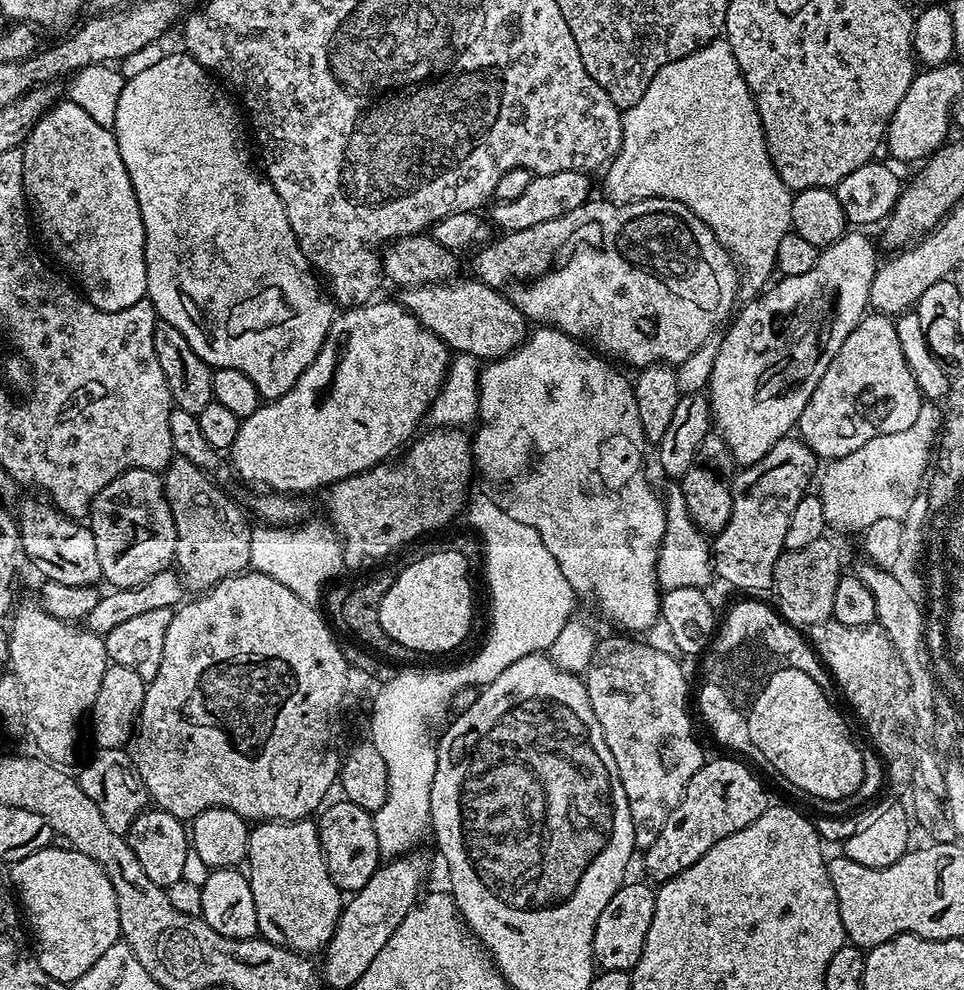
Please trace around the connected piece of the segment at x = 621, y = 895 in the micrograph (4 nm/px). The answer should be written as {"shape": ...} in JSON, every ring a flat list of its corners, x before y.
{"shape":[[624,883,614,898,606,902,606,910,598,914,598,922,594,926,592,959,603,971,631,972,638,958,642,958,642,946,646,946,646,934,650,931,650,921,654,918,656,901,656,888,651,883,648,884]]}

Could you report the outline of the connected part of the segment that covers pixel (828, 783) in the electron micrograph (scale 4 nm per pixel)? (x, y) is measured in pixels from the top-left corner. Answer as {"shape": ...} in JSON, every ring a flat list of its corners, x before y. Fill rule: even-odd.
{"shape":[[780,672,780,676,768,684,768,692,764,692,752,714,752,736,756,736,756,744,768,752,768,760,775,761,776,769,796,780,796,787,805,797,848,800,857,795,864,766,862,751,848,737,848,724,841,714,839,707,828,708,828,704,824,704,824,696,816,692,816,684,812,684,808,676,800,676,800,672]]}

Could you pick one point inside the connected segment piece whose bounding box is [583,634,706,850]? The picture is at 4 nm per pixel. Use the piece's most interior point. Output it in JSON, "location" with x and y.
{"location":[640,696]}

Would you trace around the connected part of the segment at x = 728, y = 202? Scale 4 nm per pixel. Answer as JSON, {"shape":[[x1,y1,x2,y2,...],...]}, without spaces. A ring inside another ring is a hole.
{"shape":[[727,39,712,40,686,58,662,66,654,74,654,82,646,86,646,94,634,106,623,109,620,121,624,138,620,151,603,173,603,199,614,204,633,204,650,198,682,202,710,226,738,265,739,299,755,300,776,272,778,242,792,227,790,206,794,193,784,185,770,158,756,103]]}

